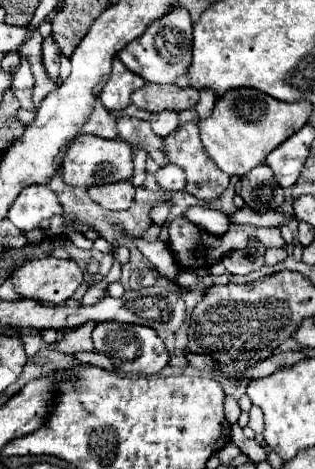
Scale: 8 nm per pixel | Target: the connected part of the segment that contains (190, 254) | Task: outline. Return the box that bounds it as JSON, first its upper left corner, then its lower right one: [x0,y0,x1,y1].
[169,216,285,270]

